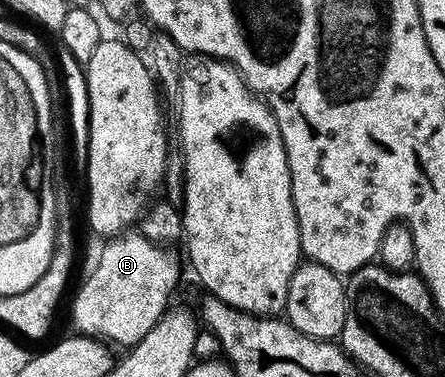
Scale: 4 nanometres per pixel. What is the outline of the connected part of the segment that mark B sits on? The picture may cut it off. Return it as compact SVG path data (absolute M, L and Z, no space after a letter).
M122 233L106 243L93 272L73 299L74 328L80 334L129 349L151 333L170 306L169 298L181 279L181 263L168 246L147 241L140 233Z

